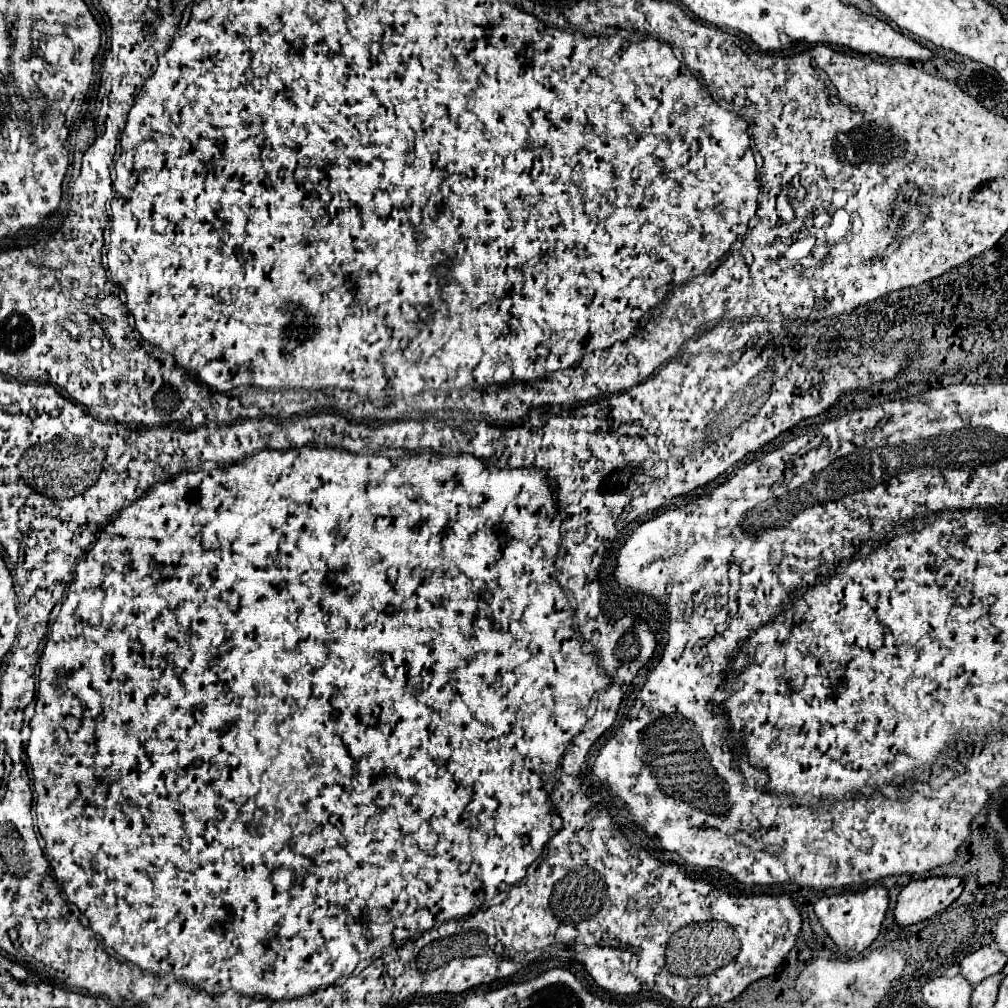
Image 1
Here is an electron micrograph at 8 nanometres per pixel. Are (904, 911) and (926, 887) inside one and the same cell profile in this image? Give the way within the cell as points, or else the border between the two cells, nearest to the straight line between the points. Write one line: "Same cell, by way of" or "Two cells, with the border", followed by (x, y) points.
Same cell, by way of (915, 900)

